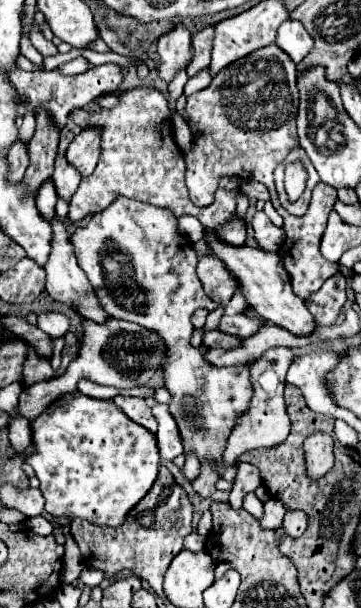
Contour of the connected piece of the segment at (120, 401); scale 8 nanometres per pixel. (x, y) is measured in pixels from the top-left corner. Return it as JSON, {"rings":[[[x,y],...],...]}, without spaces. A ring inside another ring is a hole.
{"rings":[[[117,395],[117,397],[113,397],[113,403],[135,423],[143,425],[145,429],[149,429],[153,433],[157,431],[157,421],[155,421],[155,417],[151,417],[151,407],[145,403],[145,399]]]}

